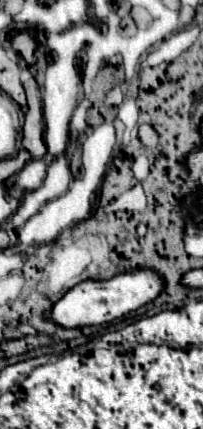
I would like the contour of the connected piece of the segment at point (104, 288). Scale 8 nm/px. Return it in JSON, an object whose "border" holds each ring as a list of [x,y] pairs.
{"border":[[[136,270],[136,272],[126,272],[118,274],[110,280],[84,280],[78,286],[70,288],[46,314],[48,320],[62,328],[80,328],[80,326],[92,326],[92,324],[102,324],[116,320],[124,316],[126,312],[132,312],[146,302],[154,300],[158,292],[162,290],[162,280],[158,274],[150,270]]]}

